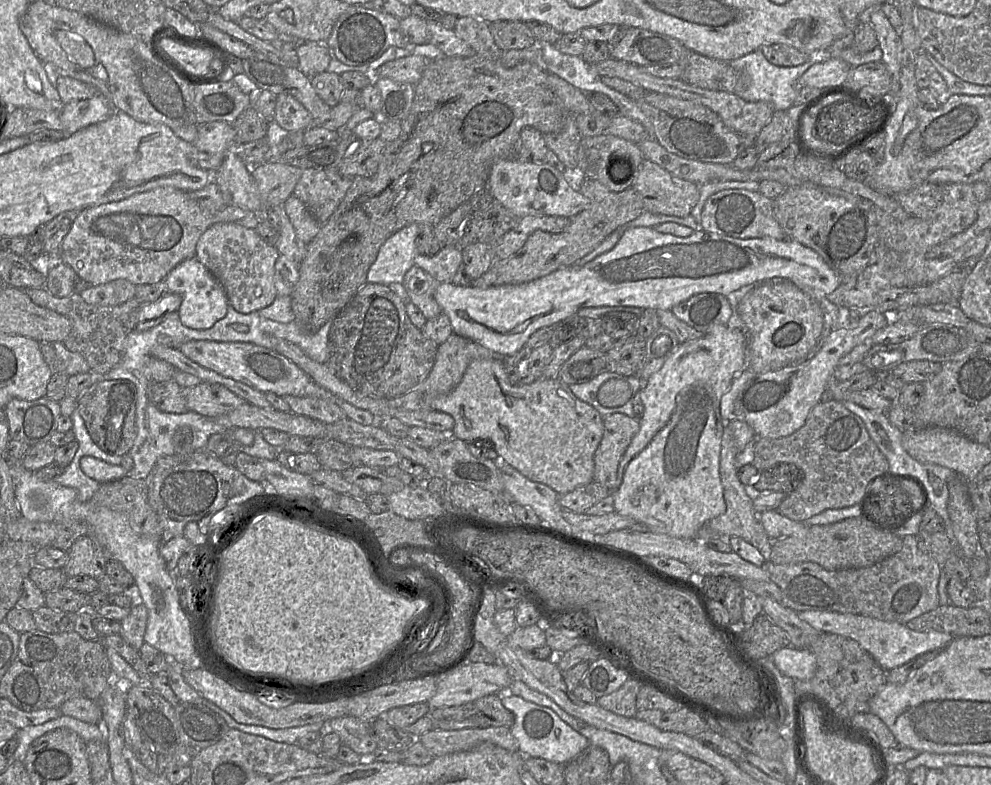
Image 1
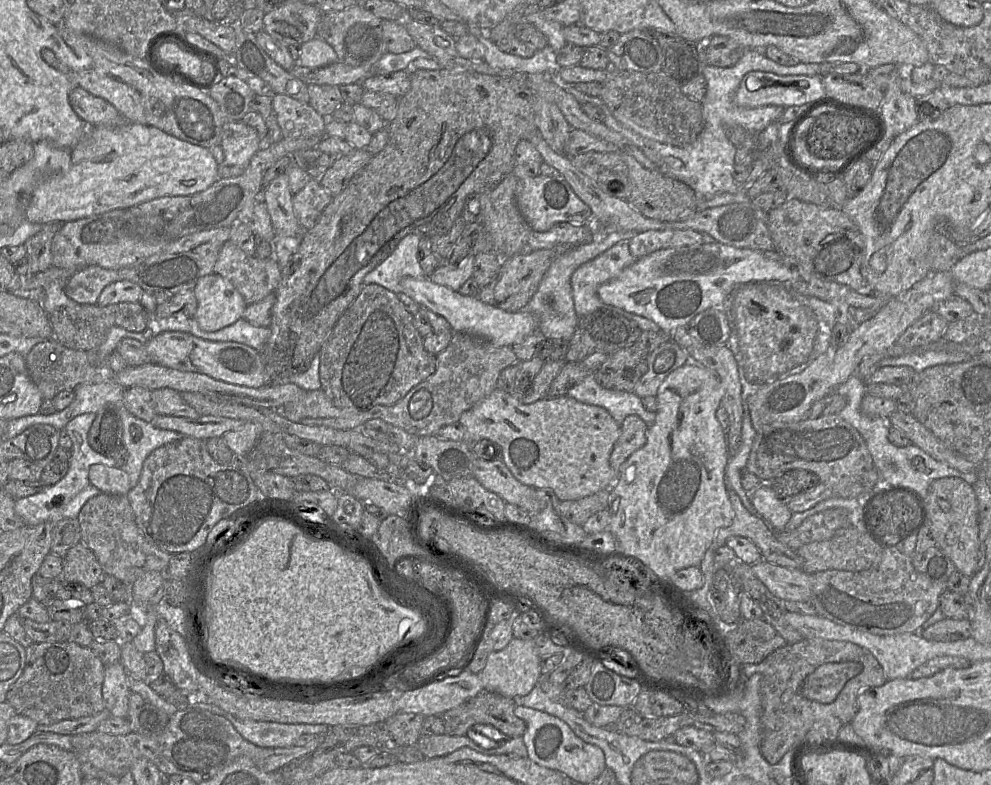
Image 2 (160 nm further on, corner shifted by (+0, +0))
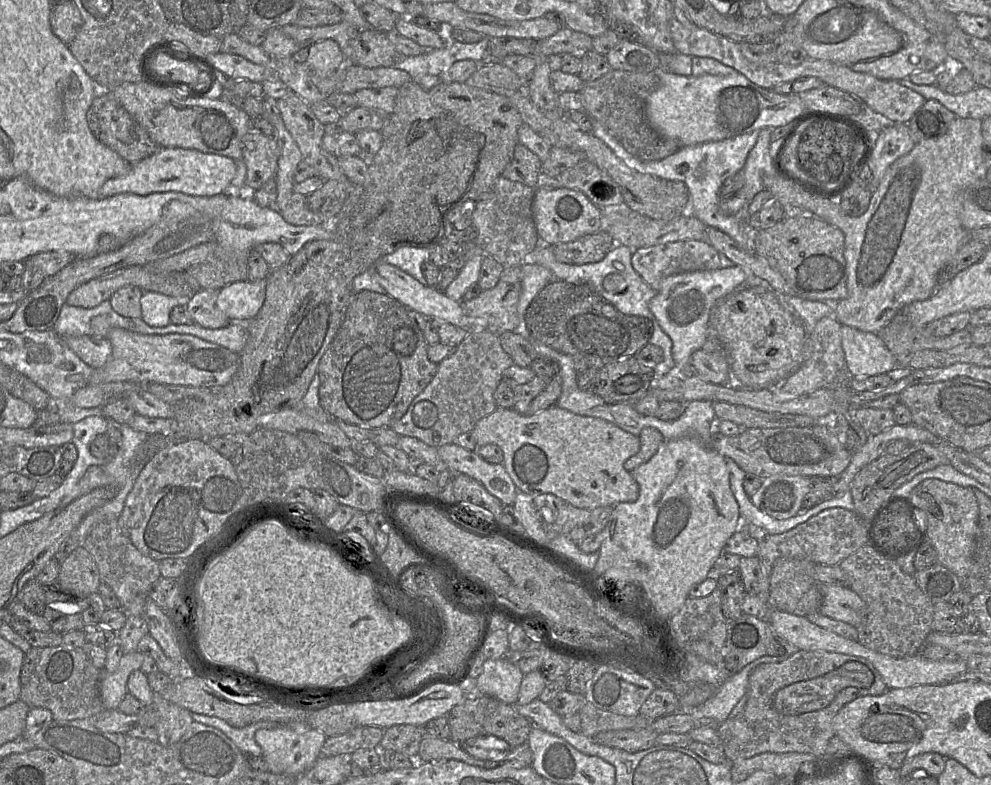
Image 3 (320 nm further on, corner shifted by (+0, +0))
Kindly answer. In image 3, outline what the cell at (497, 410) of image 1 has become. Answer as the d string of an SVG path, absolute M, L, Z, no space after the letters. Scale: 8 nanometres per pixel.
M554 405L533 415L520 414L513 408L498 408L480 419L471 431L477 446L497 445L503 452L503 465L519 491L527 494L554 494L574 507L594 509L634 502L639 485L624 468L627 459L640 450L640 440L618 426L600 418L582 416Z

